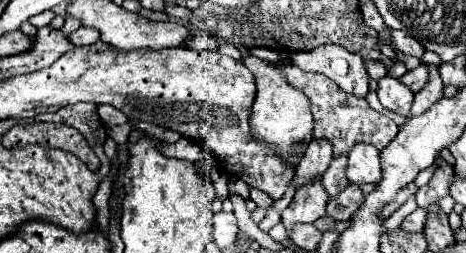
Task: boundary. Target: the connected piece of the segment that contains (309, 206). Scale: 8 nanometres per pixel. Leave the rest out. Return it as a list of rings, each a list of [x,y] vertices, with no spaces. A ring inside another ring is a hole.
[[[319,179],[301,187],[291,205],[281,213],[285,229],[293,229],[297,223],[315,223],[319,217],[327,217],[327,201],[329,195],[321,187]]]

